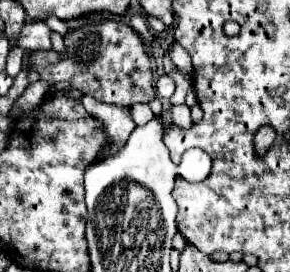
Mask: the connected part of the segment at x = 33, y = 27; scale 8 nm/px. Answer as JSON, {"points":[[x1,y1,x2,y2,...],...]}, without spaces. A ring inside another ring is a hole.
{"points":[[43,21,25,23,17,45,27,51,51,51,51,29]]}

